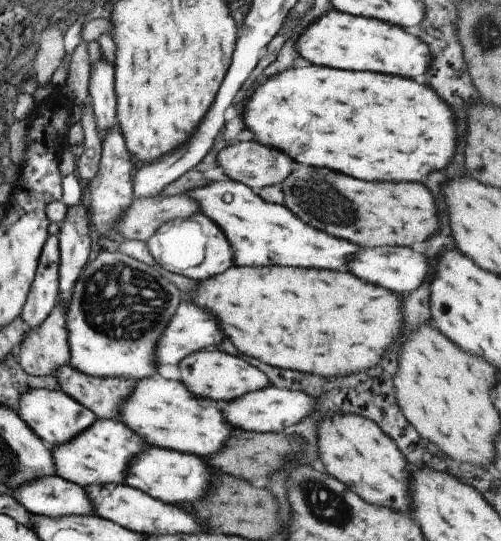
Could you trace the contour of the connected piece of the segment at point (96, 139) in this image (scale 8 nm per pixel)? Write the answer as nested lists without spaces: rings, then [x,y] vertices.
[[[90,95],[82,104],[82,111],[80,122],[85,132],[85,140],[82,143],[84,151],[77,159],[76,166],[79,177],[89,182],[95,178],[100,167],[103,137],[96,129],[96,120],[92,111]]]

